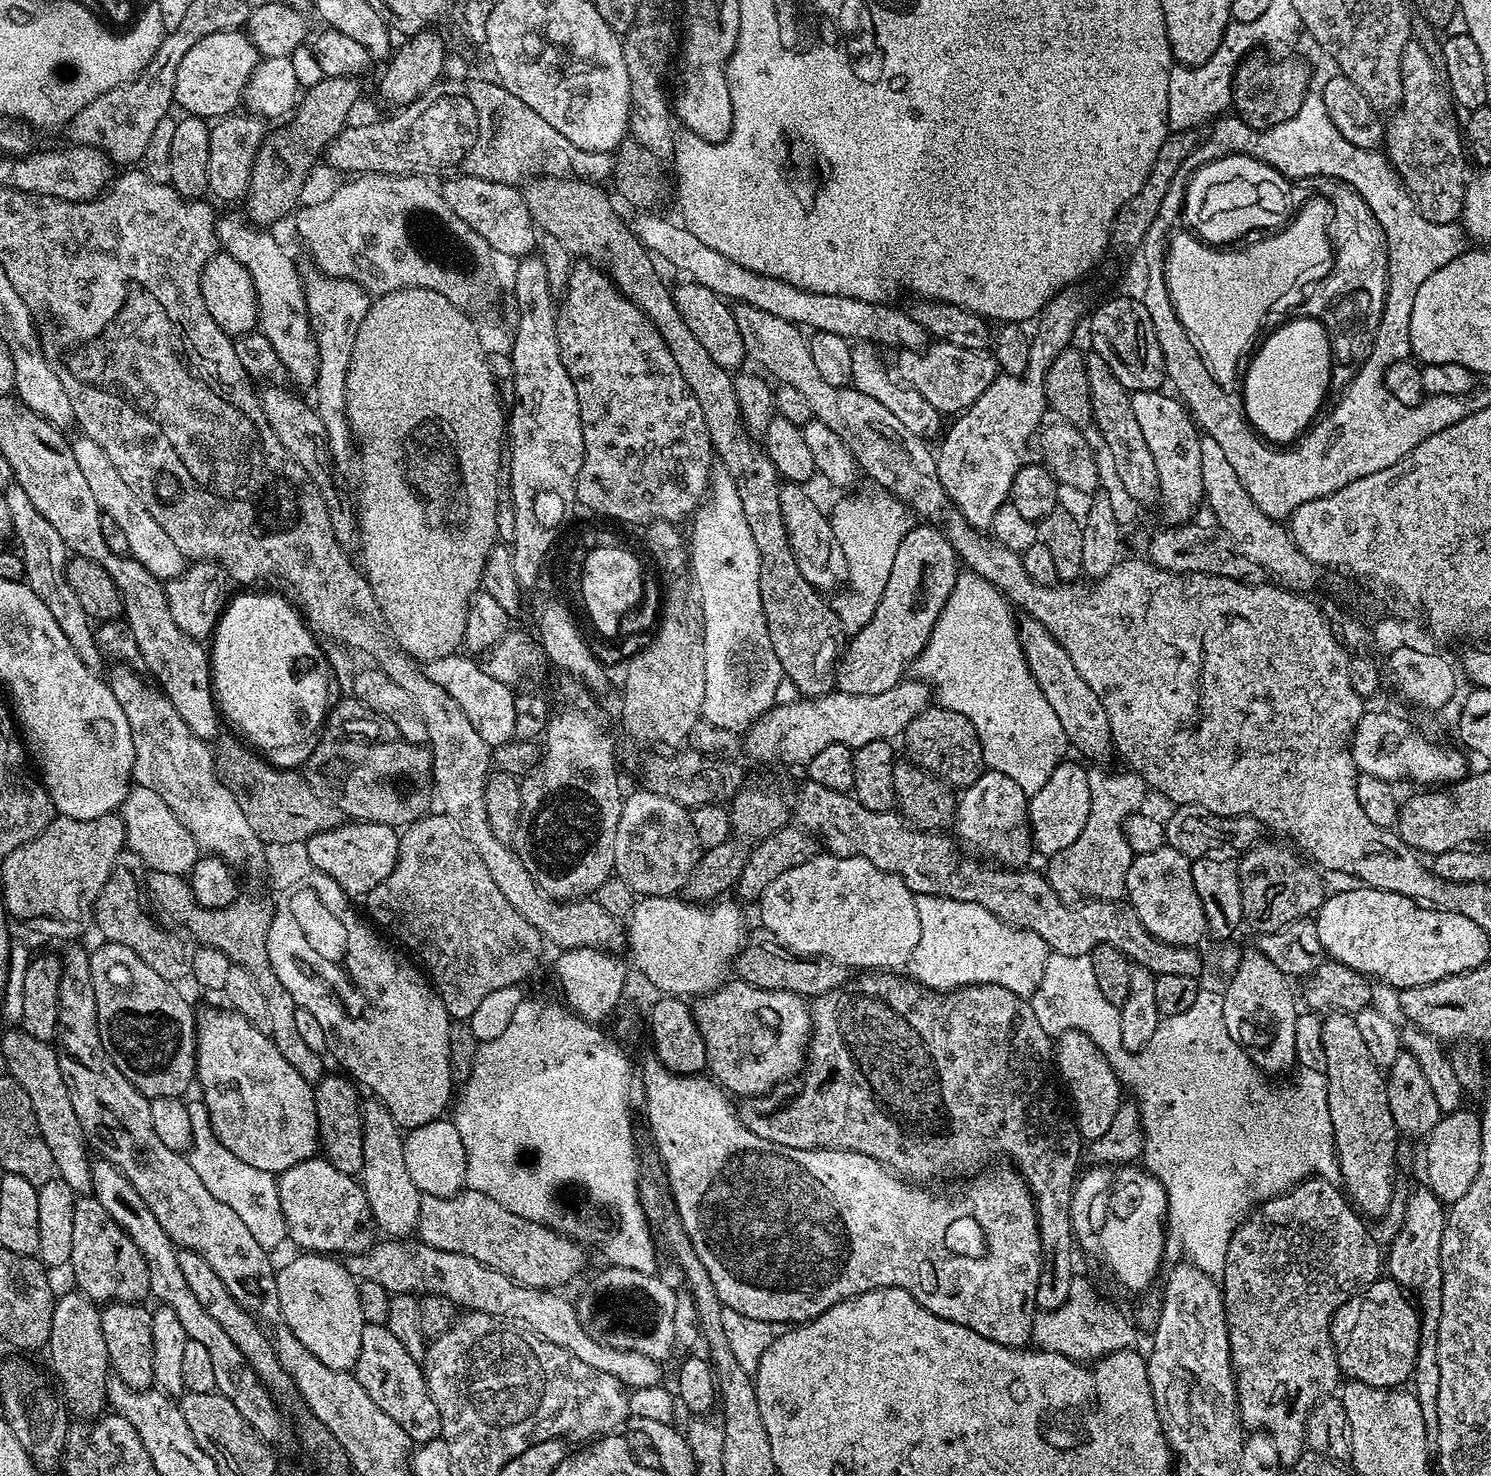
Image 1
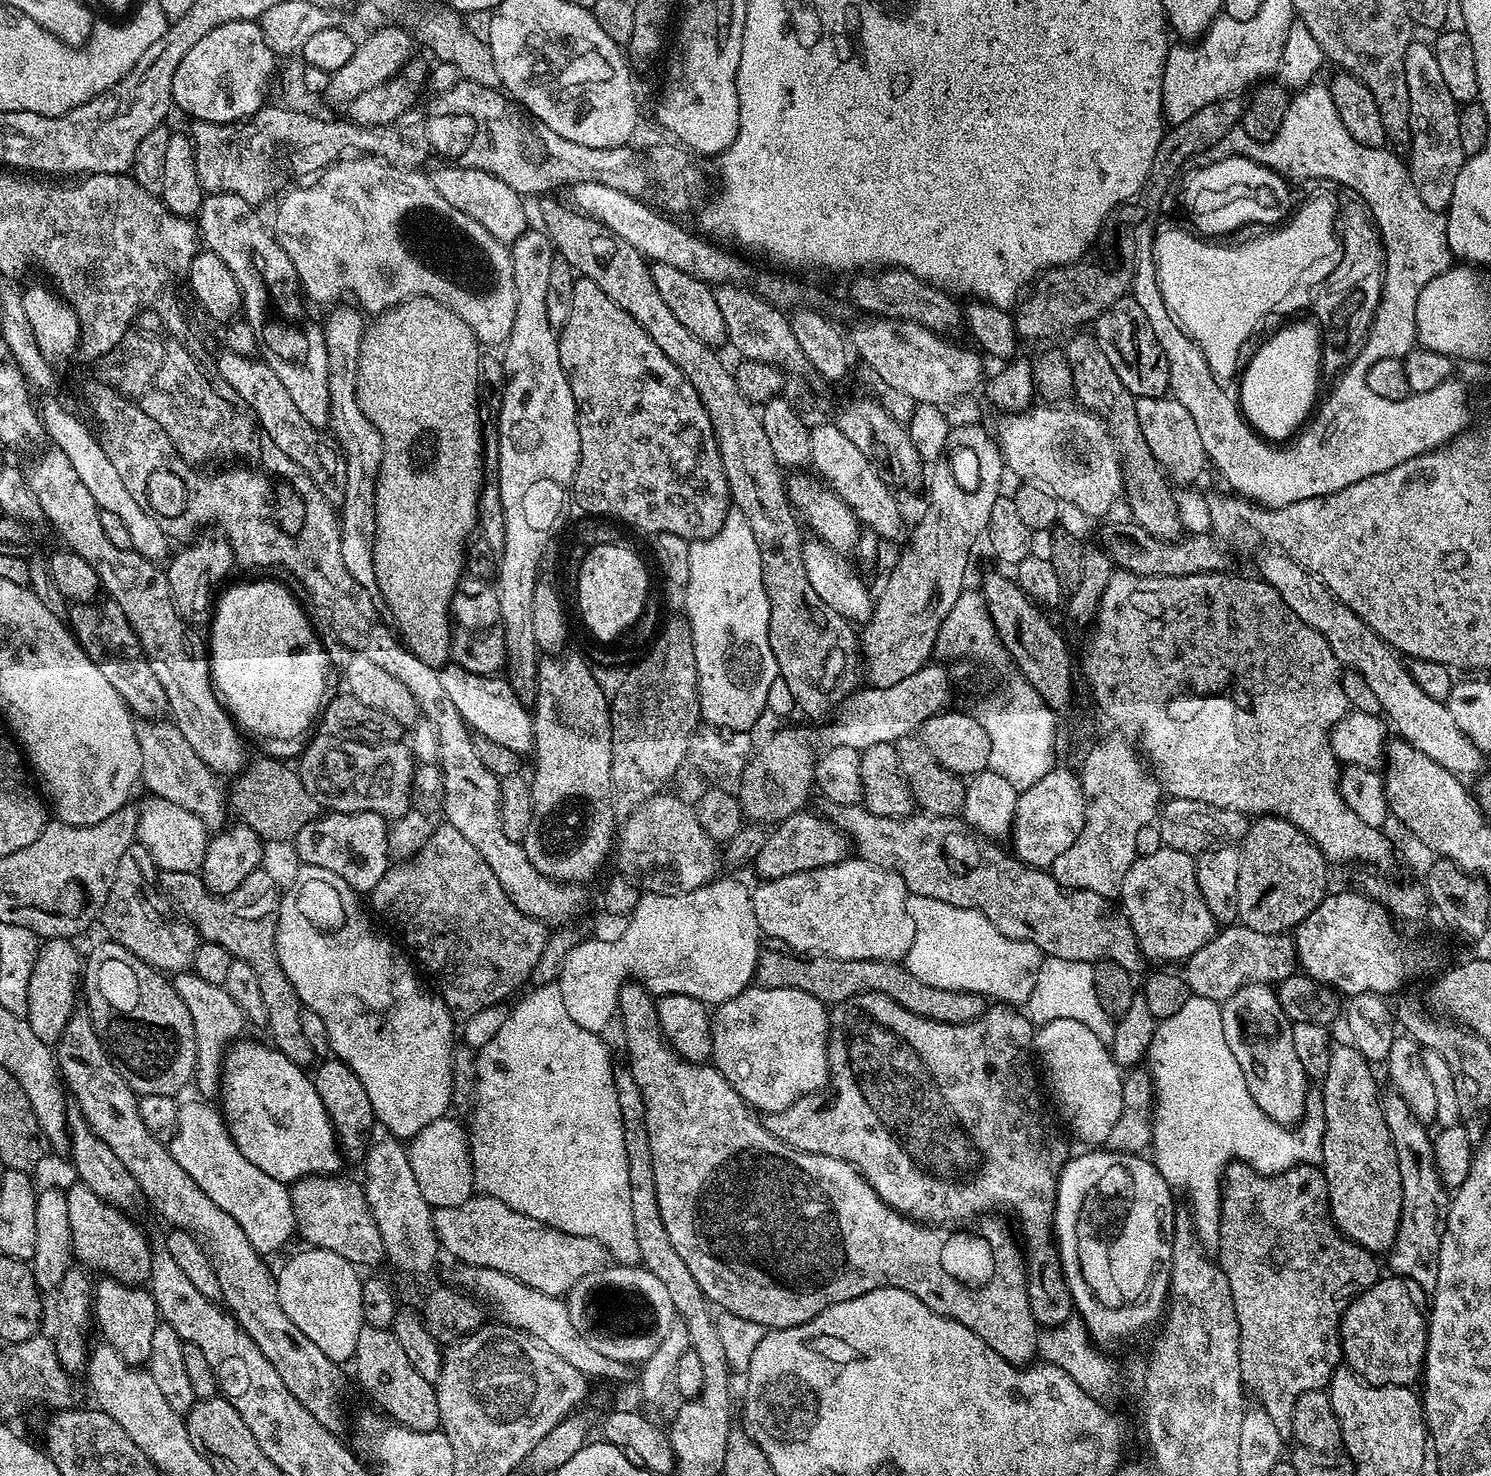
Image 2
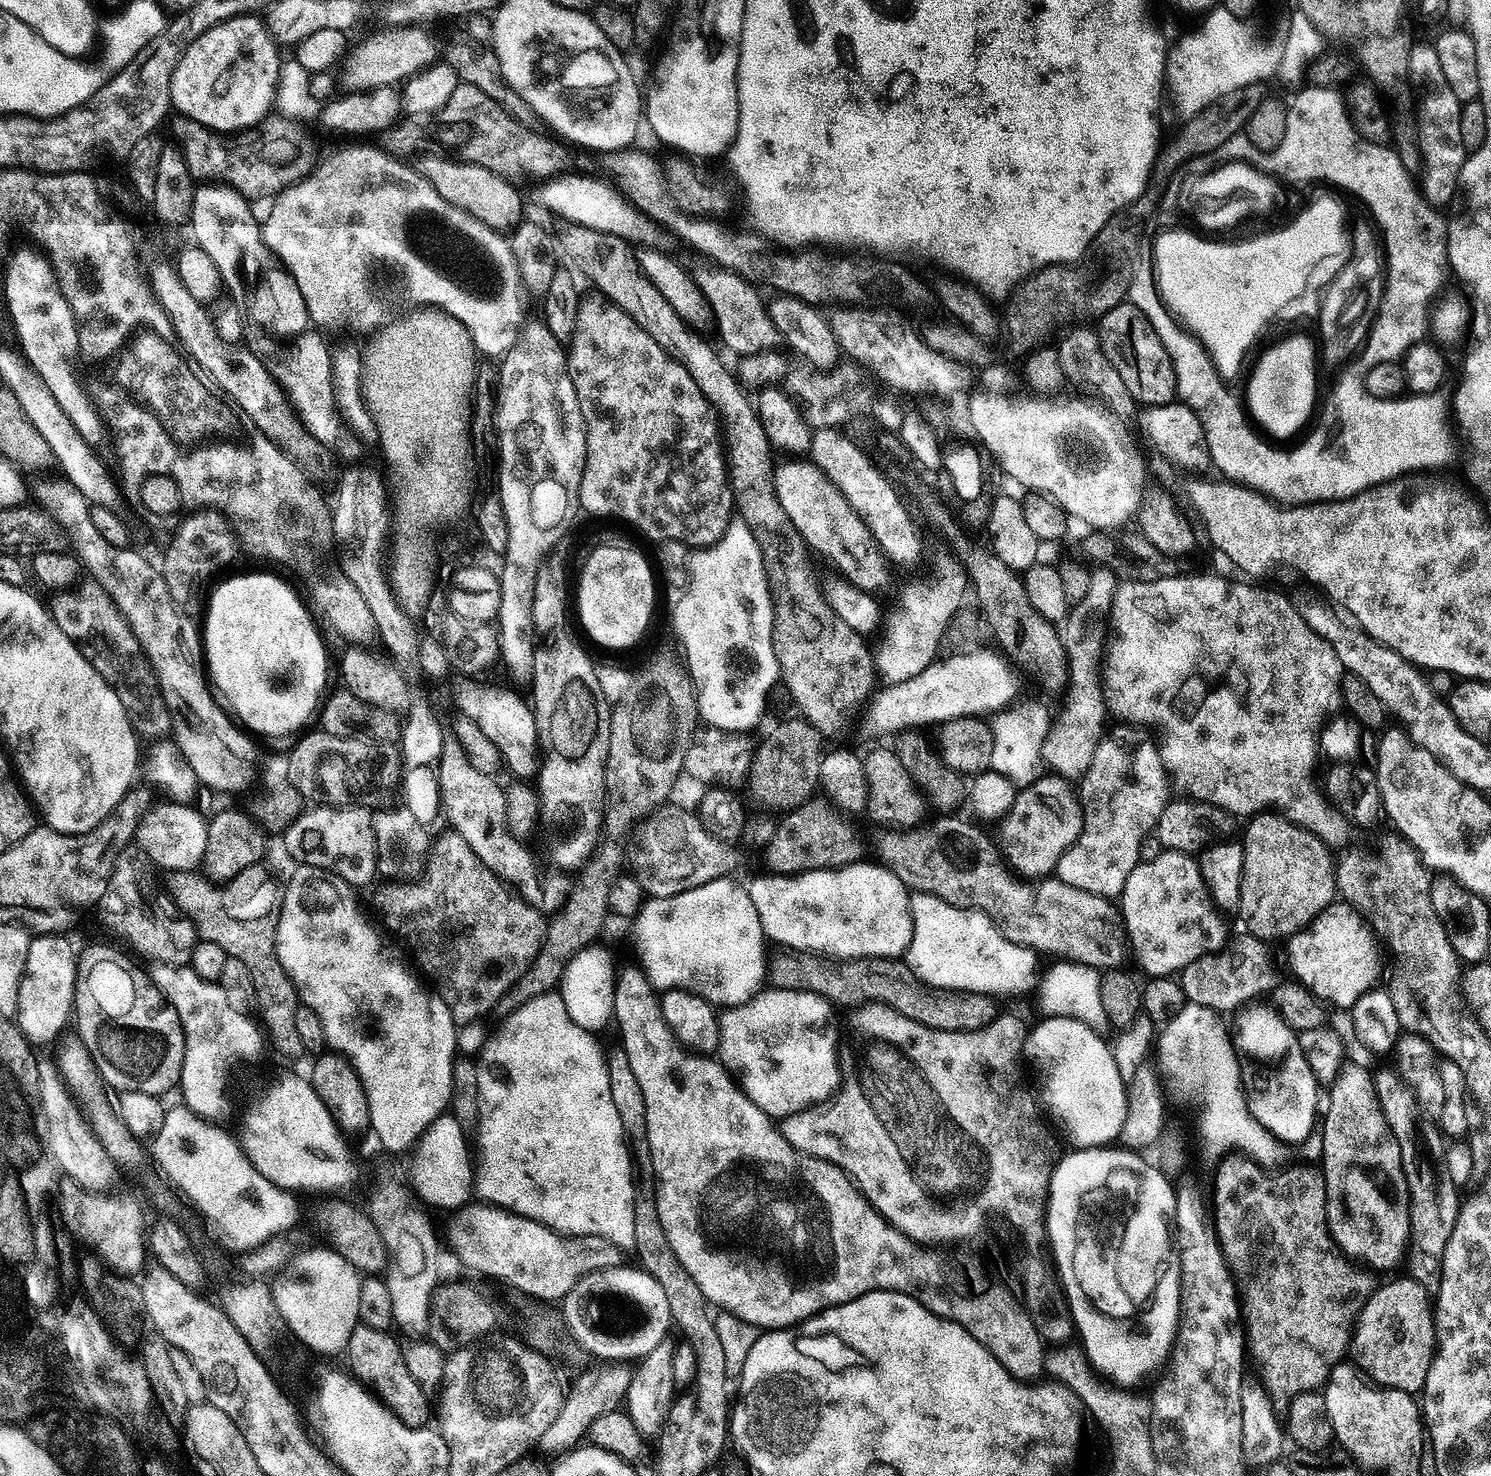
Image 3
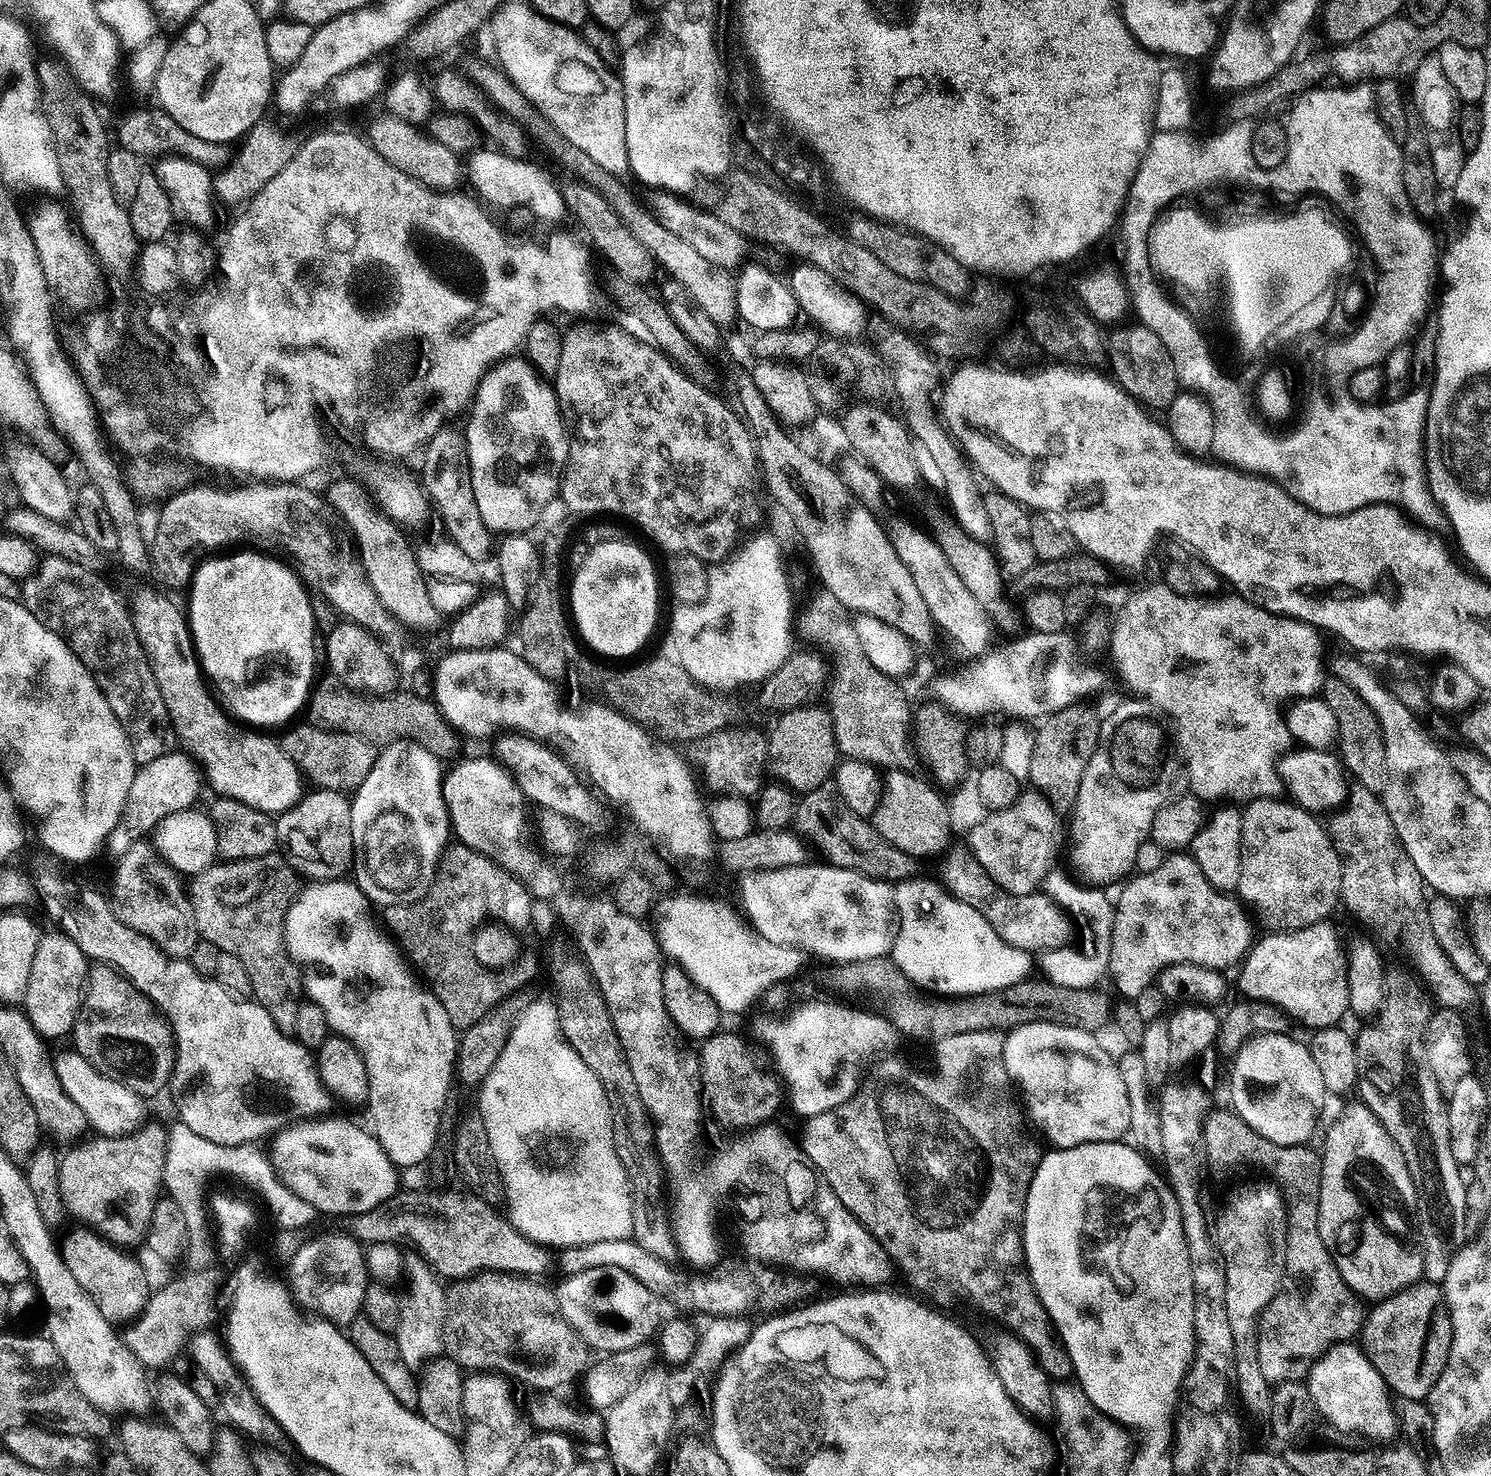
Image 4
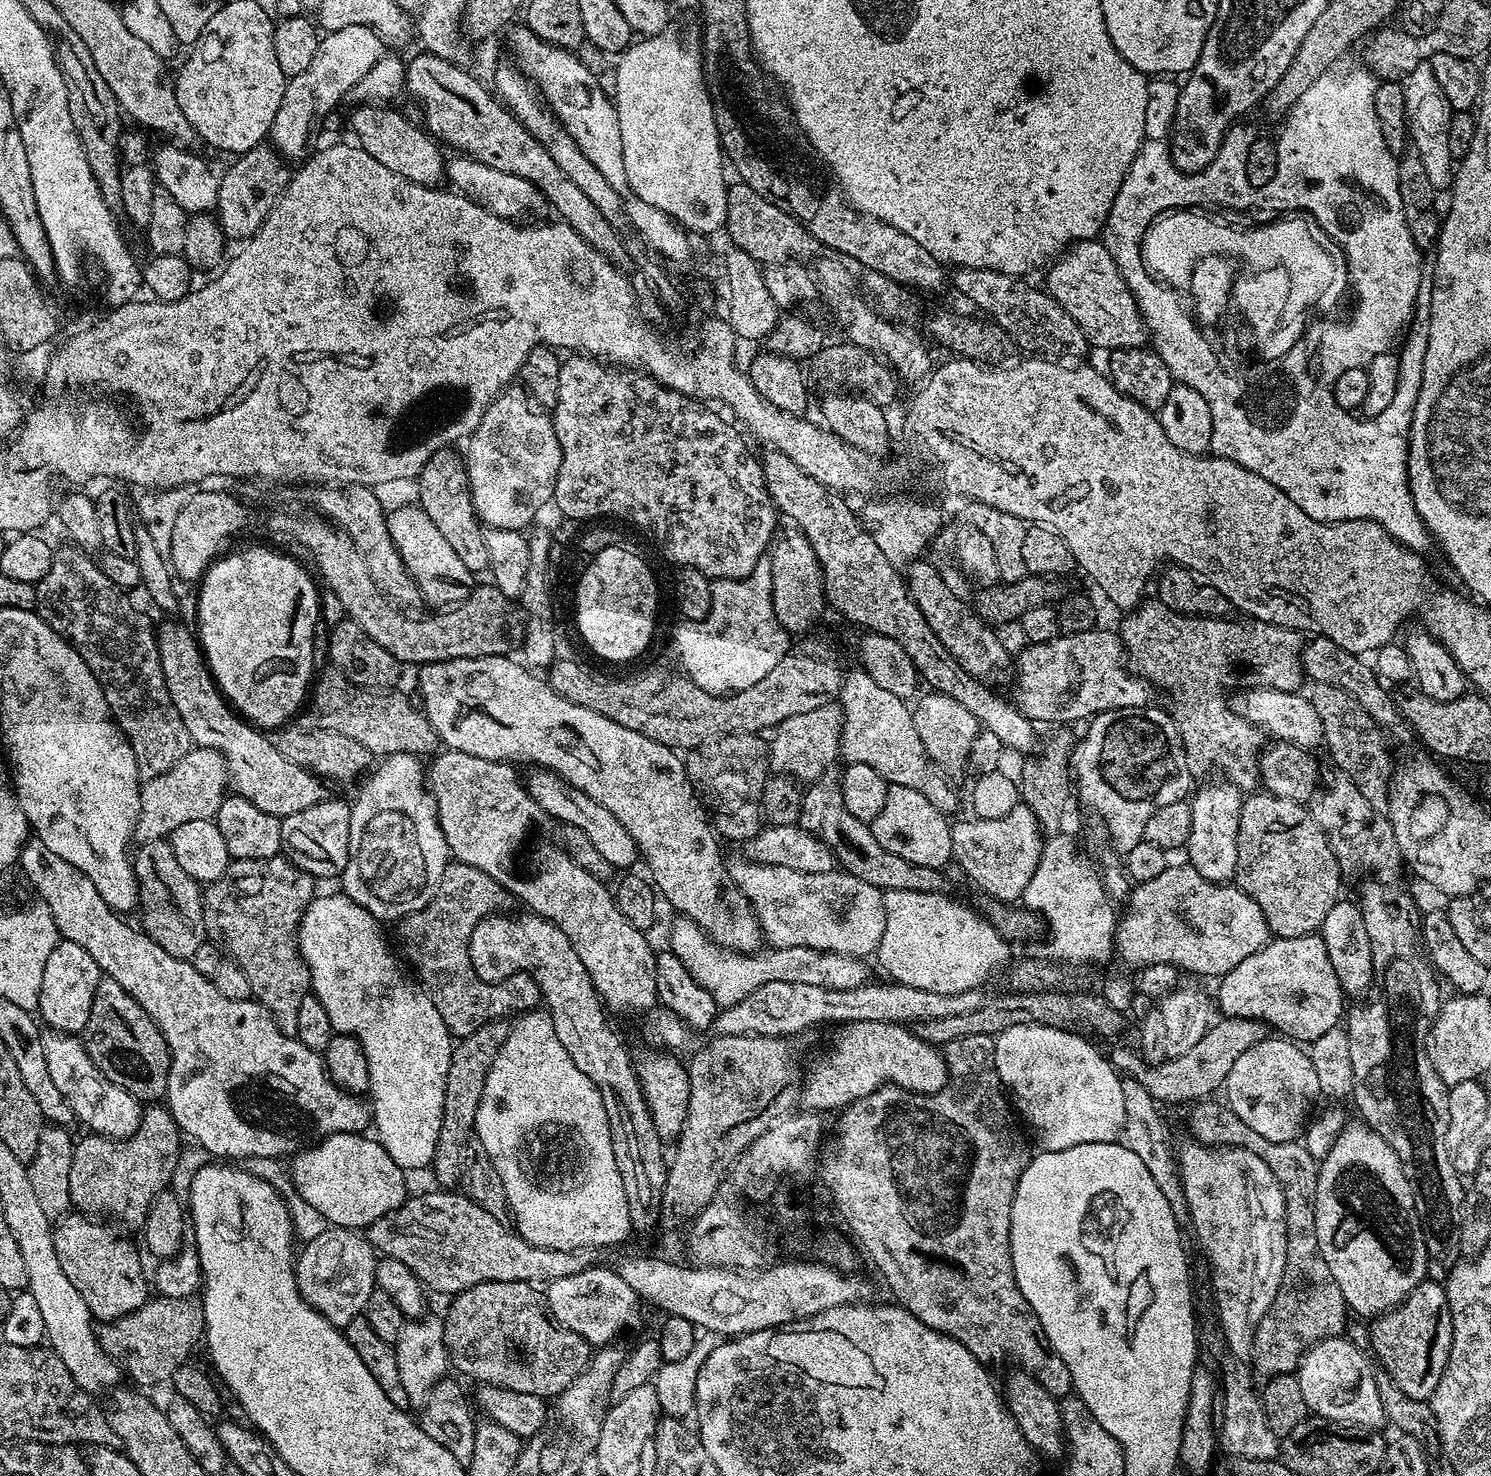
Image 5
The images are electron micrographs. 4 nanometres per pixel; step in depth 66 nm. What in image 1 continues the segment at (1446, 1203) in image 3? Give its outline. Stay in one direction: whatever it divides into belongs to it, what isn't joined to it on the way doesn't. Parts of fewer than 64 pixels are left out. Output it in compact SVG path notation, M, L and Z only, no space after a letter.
M1421 1186L1404 1204L1404 1222L1397 1230L1395 1238L1386 1248L1386 1272L1401 1288L1414 1294L1415 1303L1420 1313L1420 1345L1418 1358L1412 1371L1411 1387L1422 1406L1422 1418L1426 1422L1429 1437L1439 1437L1438 1426L1438 1381L1442 1374L1438 1371L1438 1322L1442 1318L1442 1234L1446 1219L1446 1204L1441 1201L1427 1186Z

